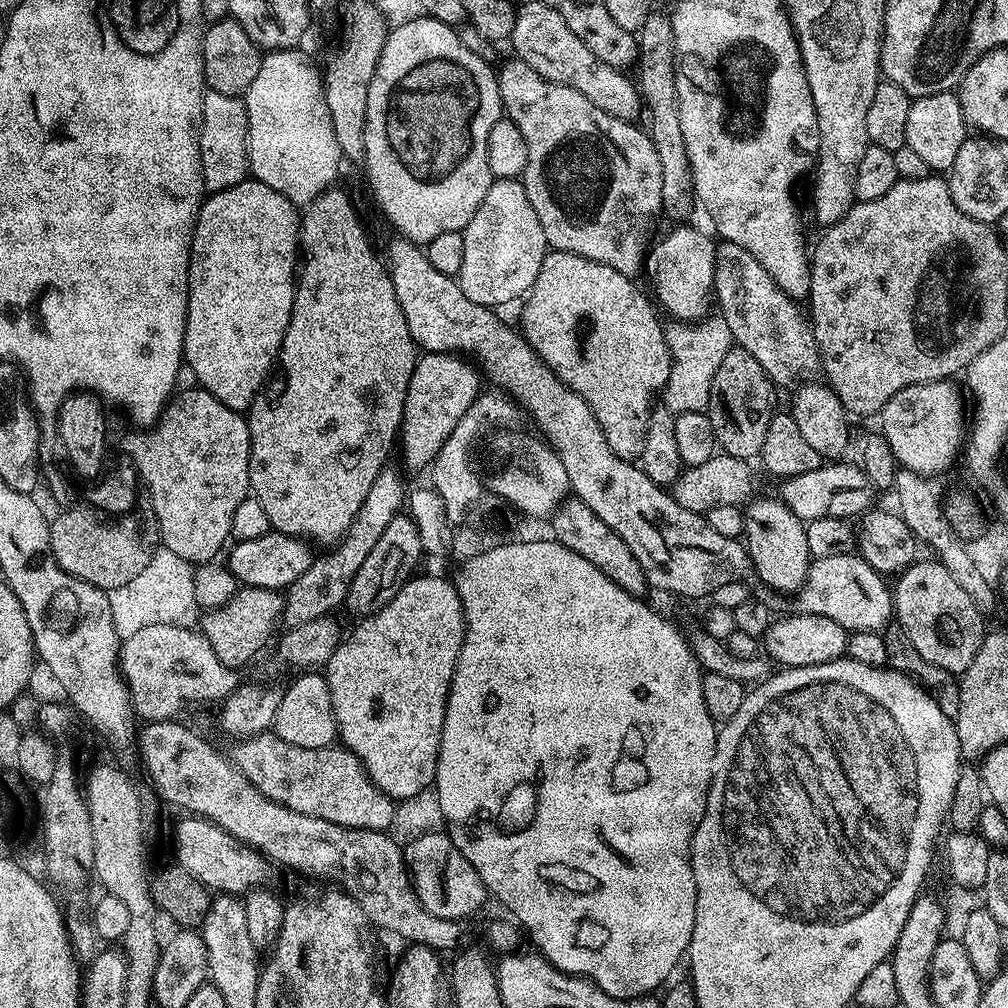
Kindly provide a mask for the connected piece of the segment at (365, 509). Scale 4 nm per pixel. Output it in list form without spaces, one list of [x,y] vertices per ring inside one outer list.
[[[385,466],[383,470],[380,471],[378,474],[378,478],[374,478],[374,486],[370,486],[370,494],[366,494],[366,502],[362,502],[362,506],[358,510],[358,514],[354,518],[354,522],[350,527],[348,527],[348,532],[344,536],[344,539],[339,541],[335,545],[335,548],[332,550],[334,552],[330,553],[329,556],[324,556],[321,558],[313,559],[312,564],[306,570],[306,574],[302,574],[302,578],[298,578],[289,588],[286,590],[286,607],[284,610],[283,619],[285,621],[291,622],[292,624],[301,624],[302,622],[314,622],[314,618],[322,618],[323,616],[327,616],[329,614],[335,613],[335,608],[338,609],[343,605],[344,599],[348,596],[348,591],[350,590],[350,582],[354,582],[354,574],[358,574],[359,568],[362,566],[362,562],[364,559],[370,555],[370,549],[376,543],[378,543],[378,538],[381,536],[383,532],[386,531],[386,526],[390,526],[390,522],[393,520],[395,516],[401,515],[402,509],[405,507],[406,504],[406,487],[404,488],[404,476],[402,473],[399,472],[398,469],[392,468],[393,466]]]

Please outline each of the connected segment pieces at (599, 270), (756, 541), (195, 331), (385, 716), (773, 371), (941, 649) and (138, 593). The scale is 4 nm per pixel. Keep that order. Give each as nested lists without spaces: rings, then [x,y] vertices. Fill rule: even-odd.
[[[552,250],[545,256],[542,262],[542,270],[538,270],[538,278],[534,282],[532,291],[527,293],[526,301],[528,300],[528,302],[524,306],[524,313],[520,316],[521,322],[524,323],[522,335],[527,340],[528,345],[540,355],[547,368],[567,388],[577,392],[590,406],[590,410],[594,410],[594,418],[598,418],[598,422],[606,434],[606,442],[610,442],[610,450],[614,450],[614,454],[618,454],[623,460],[630,461],[635,461],[642,454],[642,442],[646,438],[646,426],[654,407],[652,395],[656,391],[657,395],[657,393],[666,388],[673,366],[671,350],[667,346],[667,338],[665,336],[665,325],[660,325],[660,320],[656,317],[656,312],[658,313],[657,305],[650,299],[647,291],[644,291],[645,293],[640,292],[639,286],[635,284],[636,282],[633,277],[618,274],[618,270],[614,270],[602,262],[594,262],[590,258],[582,258],[573,252],[557,252]]]
[[[756,498],[746,508],[744,536],[750,568],[751,571],[756,571],[757,578],[776,592],[799,593],[800,587],[804,585],[804,579],[808,577],[810,563],[805,521],[798,519],[779,498]]]
[[[249,178],[238,182],[238,186],[230,186],[221,192],[211,193],[200,206],[200,213],[194,226],[192,235],[192,249],[188,259],[188,313],[184,327],[184,358],[183,363],[194,370],[199,387],[206,389],[218,402],[235,412],[243,413],[252,407],[253,400],[257,399],[260,387],[268,376],[268,371],[277,363],[280,347],[292,317],[292,303],[296,297],[296,282],[298,279],[298,249],[300,247],[300,218],[301,213],[297,205],[291,204],[278,190],[270,190],[261,180]]]
[[[416,574],[409,578],[398,590],[398,594],[394,594],[394,598],[390,598],[390,602],[386,602],[386,606],[382,606],[382,610],[378,610],[372,616],[363,617],[357,623],[360,625],[349,636],[347,633],[341,639],[326,665],[330,702],[336,715],[336,730],[339,739],[342,741],[343,747],[351,750],[364,763],[368,776],[393,802],[413,798],[416,794],[429,791],[435,785],[436,771],[438,770],[438,750],[442,746],[442,730],[444,729],[446,706],[448,705],[448,691],[452,685],[452,675],[456,669],[464,641],[464,607],[455,583],[451,579],[443,580],[440,576],[420,575]]]
[[[727,242],[716,244],[716,278],[714,300],[720,303],[719,315],[724,318],[730,328],[730,334],[739,347],[744,348],[754,358],[758,358],[758,366],[766,370],[766,374],[772,380],[773,385],[792,384],[795,380],[804,380],[807,376],[817,375],[820,368],[820,351],[816,345],[816,339],[812,333],[812,325],[809,317],[799,308],[797,301],[788,296],[776,285],[774,278],[766,274],[766,270],[742,246],[734,246]]]
[[[917,559],[895,577],[894,620],[904,631],[906,638],[914,642],[914,650],[918,650],[918,654],[922,654],[926,662],[934,662],[934,666],[942,666],[942,670],[953,674],[963,674],[970,662],[974,662],[974,654],[978,654],[978,646],[986,631],[985,617],[974,606],[970,594],[966,594],[966,590],[962,590],[962,586],[954,582],[954,574],[950,574],[950,570],[946,570],[946,566],[942,566],[939,560],[927,559]]]
[[[159,545],[138,577],[126,582],[124,587],[109,589],[107,593],[111,614],[121,639],[136,634],[142,626],[160,624],[195,627],[200,620],[200,609],[194,598],[194,572],[192,564],[179,558],[169,547]]]

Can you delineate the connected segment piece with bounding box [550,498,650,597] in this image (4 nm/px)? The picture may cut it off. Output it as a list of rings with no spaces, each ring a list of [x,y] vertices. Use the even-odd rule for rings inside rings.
[[[569,498],[552,513],[550,523],[551,535],[559,544],[574,550],[574,554],[582,554],[586,562],[594,562],[594,566],[598,566],[598,570],[602,570],[602,574],[606,574],[606,578],[613,580],[619,588],[638,597],[643,597],[644,591],[649,591],[646,574],[642,566],[638,566],[638,558],[630,554],[630,546],[626,546],[626,542],[622,542],[622,538],[618,538],[618,534],[614,534],[614,530],[610,530],[610,526],[606,526],[606,522],[602,522],[594,510],[590,510],[590,506],[578,499]]]

